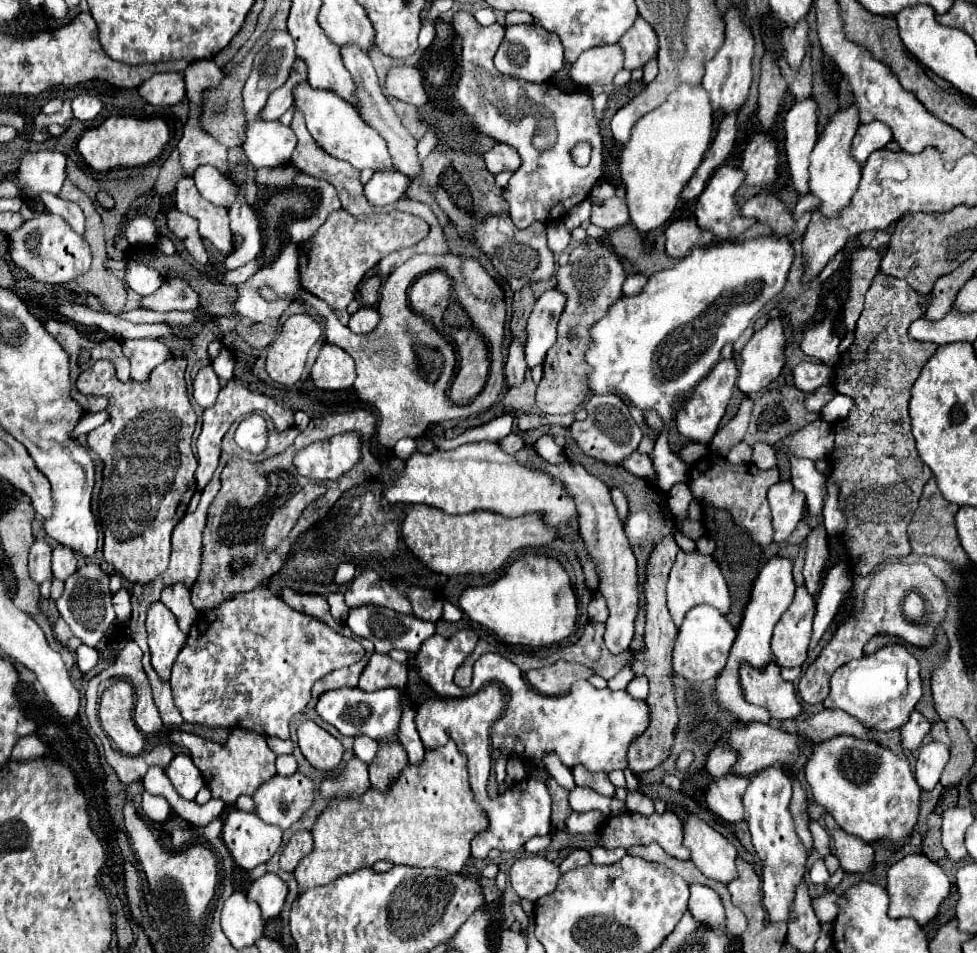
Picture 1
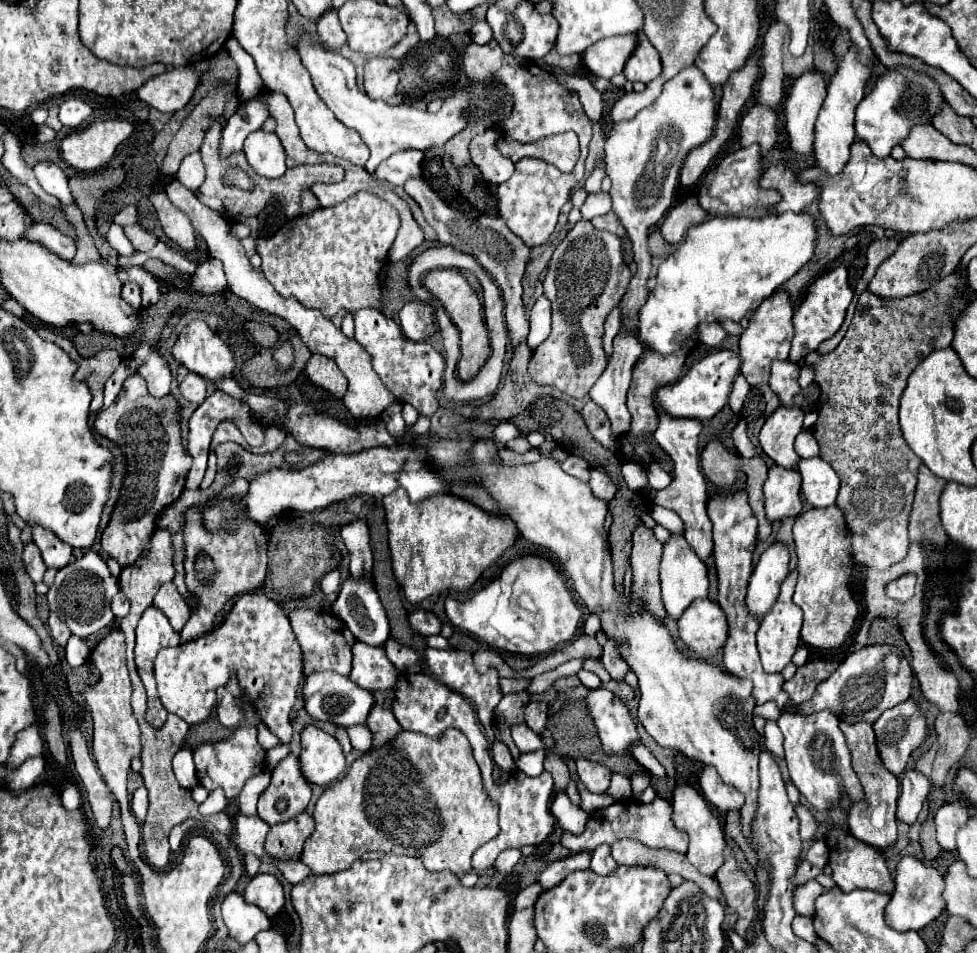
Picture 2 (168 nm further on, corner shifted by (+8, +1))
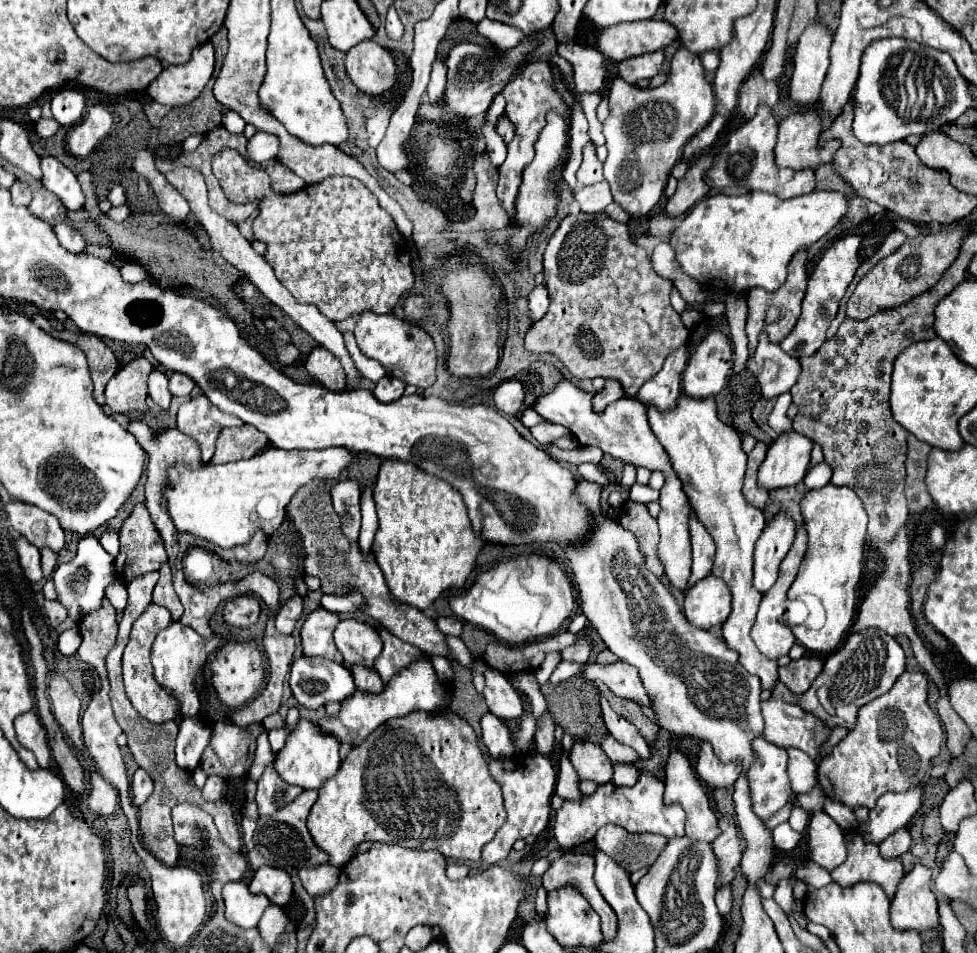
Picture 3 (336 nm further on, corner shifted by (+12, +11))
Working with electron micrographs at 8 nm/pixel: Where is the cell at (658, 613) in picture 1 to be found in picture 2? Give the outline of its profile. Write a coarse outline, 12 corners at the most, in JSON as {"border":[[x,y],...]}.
{"border":[[644,524],[632,532],[632,594],[666,616],[658,564],[662,542]]}

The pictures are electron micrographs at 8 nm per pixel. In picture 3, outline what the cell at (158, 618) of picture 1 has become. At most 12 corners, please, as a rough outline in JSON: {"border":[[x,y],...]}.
{"border":[[150,604],[132,626],[122,672],[128,700],[156,724],[180,716],[154,682],[150,648],[172,618]]}

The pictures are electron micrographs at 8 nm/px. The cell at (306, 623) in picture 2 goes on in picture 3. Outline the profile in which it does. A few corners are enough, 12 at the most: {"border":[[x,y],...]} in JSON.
{"border":[[322,606],[300,630],[304,656],[342,664],[332,638],[338,614]]}

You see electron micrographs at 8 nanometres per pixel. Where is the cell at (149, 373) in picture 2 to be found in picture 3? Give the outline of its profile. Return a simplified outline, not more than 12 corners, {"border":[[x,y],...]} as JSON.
{"border":[[152,370],[148,396],[162,408],[170,406],[168,376]]}

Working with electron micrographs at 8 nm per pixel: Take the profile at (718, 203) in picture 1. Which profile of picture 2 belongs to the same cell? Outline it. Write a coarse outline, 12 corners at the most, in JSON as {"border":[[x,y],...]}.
{"border":[[758,144],[728,154],[704,180],[710,216],[774,208],[778,190],[760,188]]}

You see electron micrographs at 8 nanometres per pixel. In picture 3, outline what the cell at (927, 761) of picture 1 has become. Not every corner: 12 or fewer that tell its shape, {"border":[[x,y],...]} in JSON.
{"border":[[922,784],[880,796],[862,826],[880,844],[904,828],[922,804]]}

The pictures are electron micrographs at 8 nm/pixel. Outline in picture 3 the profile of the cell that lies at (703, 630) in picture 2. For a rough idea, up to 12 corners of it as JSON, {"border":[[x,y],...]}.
{"border":[[706,576],[686,592],[684,616],[710,630],[730,616],[724,580]]}

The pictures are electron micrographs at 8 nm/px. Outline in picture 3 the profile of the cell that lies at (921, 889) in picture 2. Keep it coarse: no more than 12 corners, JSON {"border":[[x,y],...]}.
{"border":[[916,864],[890,904],[896,930],[938,926],[932,874]]}

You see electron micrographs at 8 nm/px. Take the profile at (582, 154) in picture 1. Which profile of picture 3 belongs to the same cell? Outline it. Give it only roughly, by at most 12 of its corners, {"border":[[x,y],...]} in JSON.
{"border":[[506,118],[498,120],[498,134],[504,142],[512,142],[516,126]]}

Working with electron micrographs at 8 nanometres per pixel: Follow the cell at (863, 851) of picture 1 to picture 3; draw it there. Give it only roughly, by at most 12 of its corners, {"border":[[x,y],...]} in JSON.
{"border":[[858,830],[844,834],[848,858],[832,880],[880,884],[894,896],[904,876],[898,858],[886,860]]}

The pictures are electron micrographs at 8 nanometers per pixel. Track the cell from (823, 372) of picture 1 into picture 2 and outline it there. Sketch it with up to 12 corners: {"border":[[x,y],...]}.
{"border":[[774,360],[770,388],[782,406],[798,394],[798,364]]}

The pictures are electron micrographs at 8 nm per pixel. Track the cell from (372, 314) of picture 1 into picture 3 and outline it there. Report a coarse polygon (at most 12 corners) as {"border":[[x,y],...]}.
{"border":[[362,312],[354,336],[386,376],[422,390],[436,348],[420,326]]}

